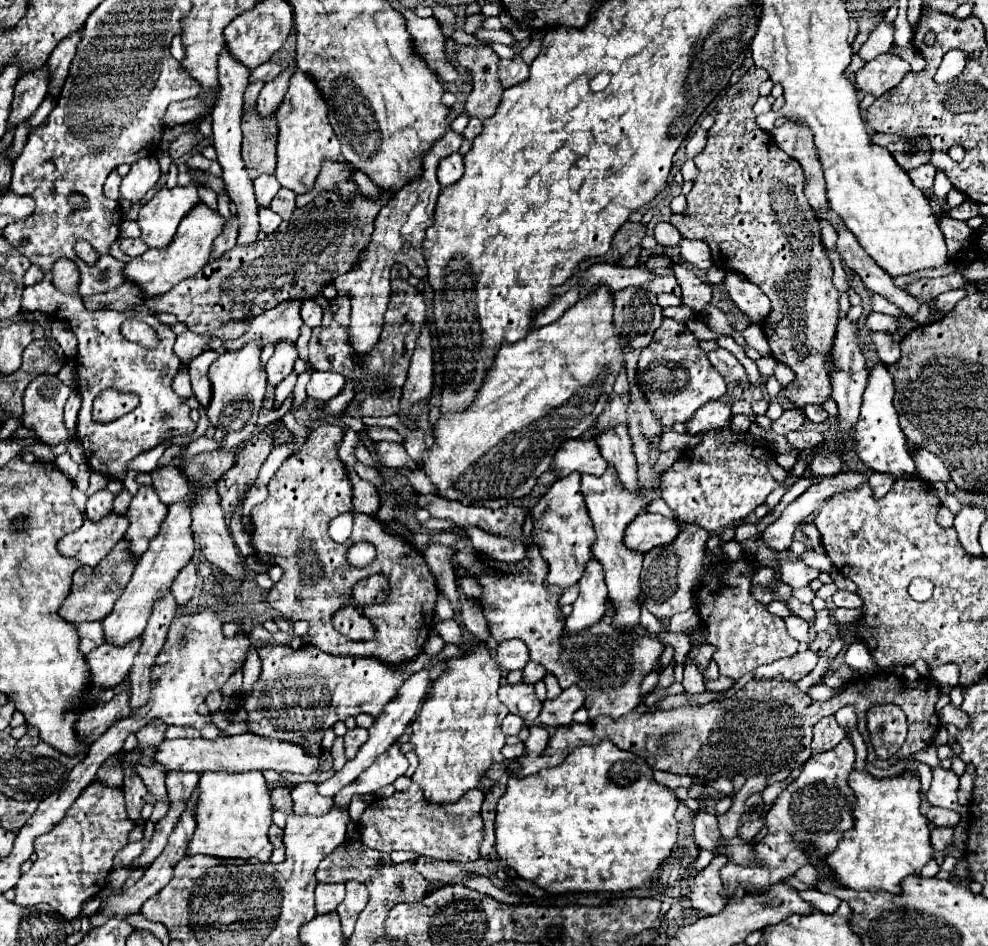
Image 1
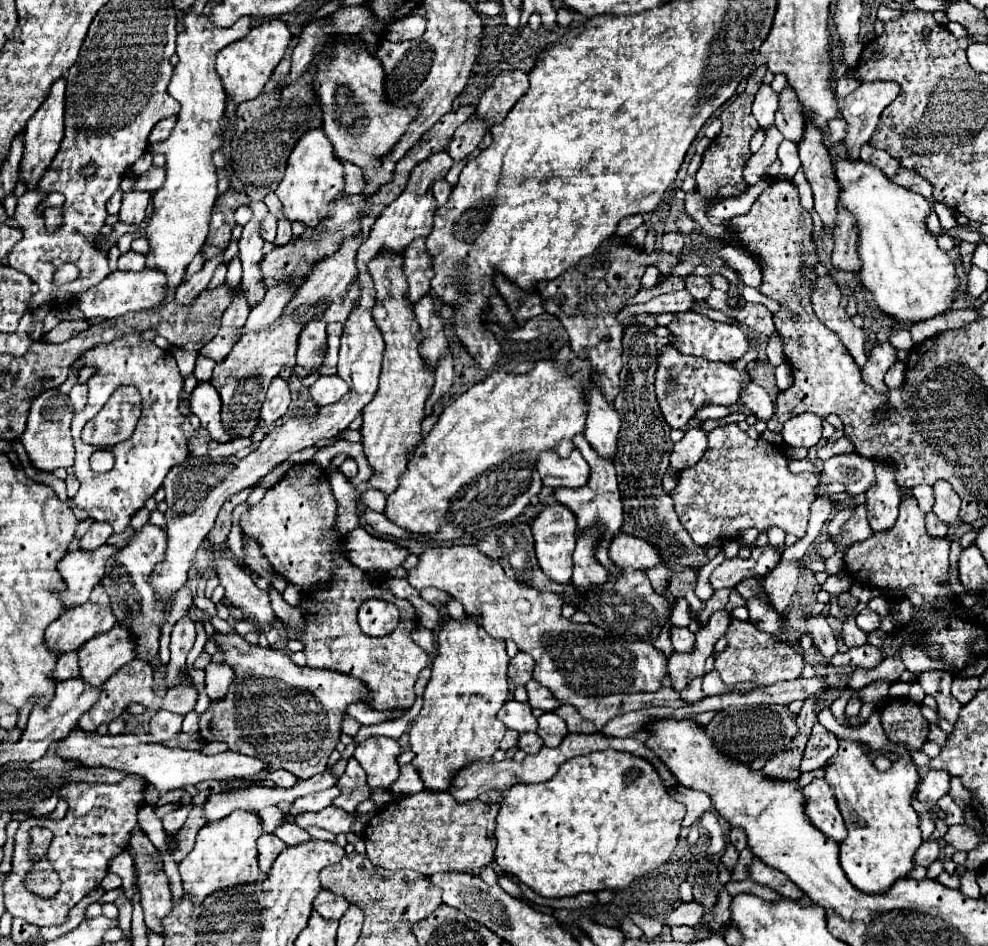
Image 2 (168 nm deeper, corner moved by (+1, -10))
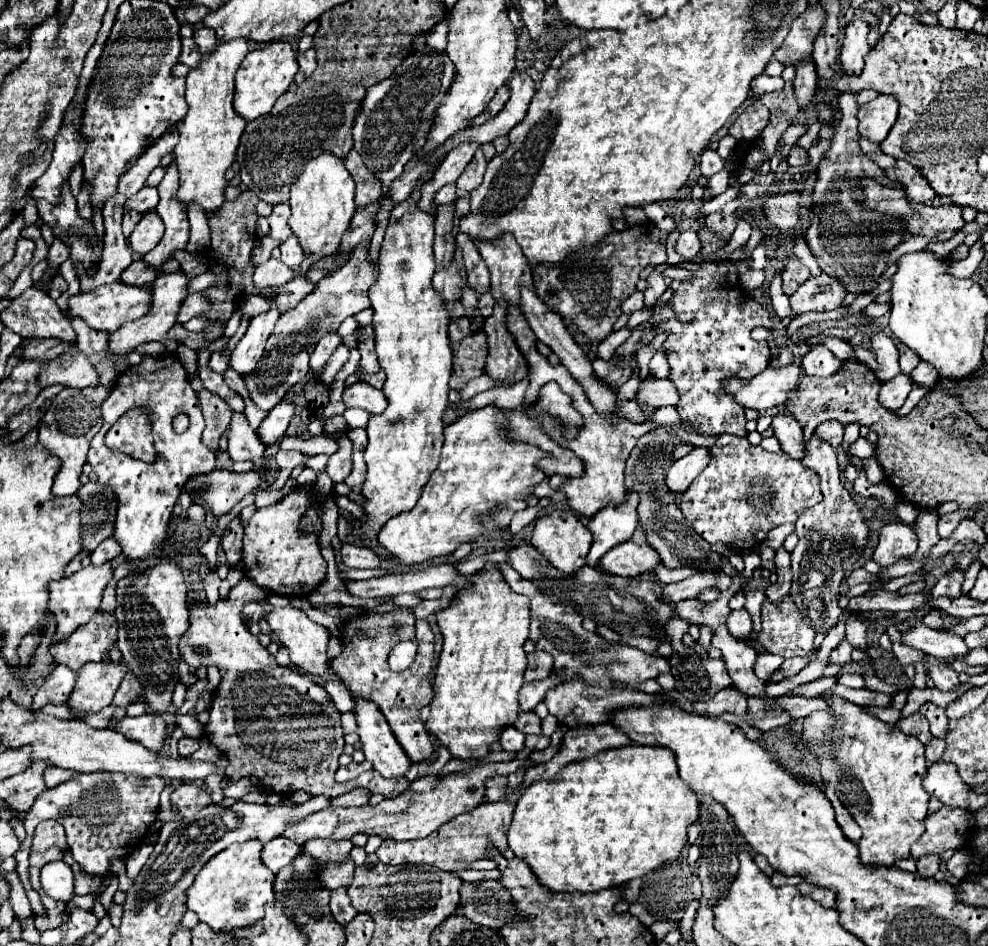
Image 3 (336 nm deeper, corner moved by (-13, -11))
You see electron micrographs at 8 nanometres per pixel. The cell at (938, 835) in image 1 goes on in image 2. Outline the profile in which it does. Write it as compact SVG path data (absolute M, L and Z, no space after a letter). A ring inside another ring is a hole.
M924 840L922 846L914 852L914 866L930 866L940 854L940 844L932 840Z

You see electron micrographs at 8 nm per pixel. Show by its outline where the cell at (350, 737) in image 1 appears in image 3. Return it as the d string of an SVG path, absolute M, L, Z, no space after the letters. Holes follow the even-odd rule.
M352 789L340 797L332 799L332 805L368 805L370 791L368 789Z

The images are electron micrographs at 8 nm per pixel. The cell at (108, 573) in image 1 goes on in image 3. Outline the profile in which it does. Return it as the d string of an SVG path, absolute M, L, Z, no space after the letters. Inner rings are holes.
M98 611L86 625L78 627L68 639L52 643L50 653L56 663L78 671L88 661L100 661L118 639L116 615Z

